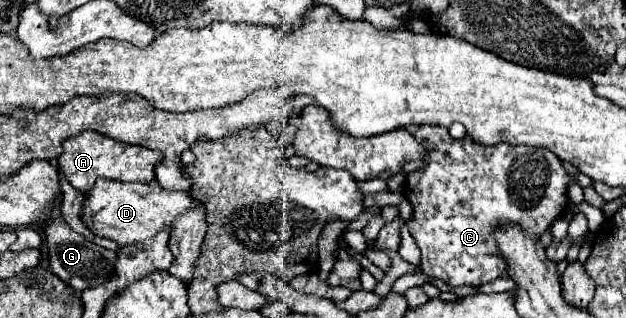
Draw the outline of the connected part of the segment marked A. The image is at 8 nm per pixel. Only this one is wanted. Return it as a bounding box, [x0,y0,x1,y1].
[57,131,161,193]

